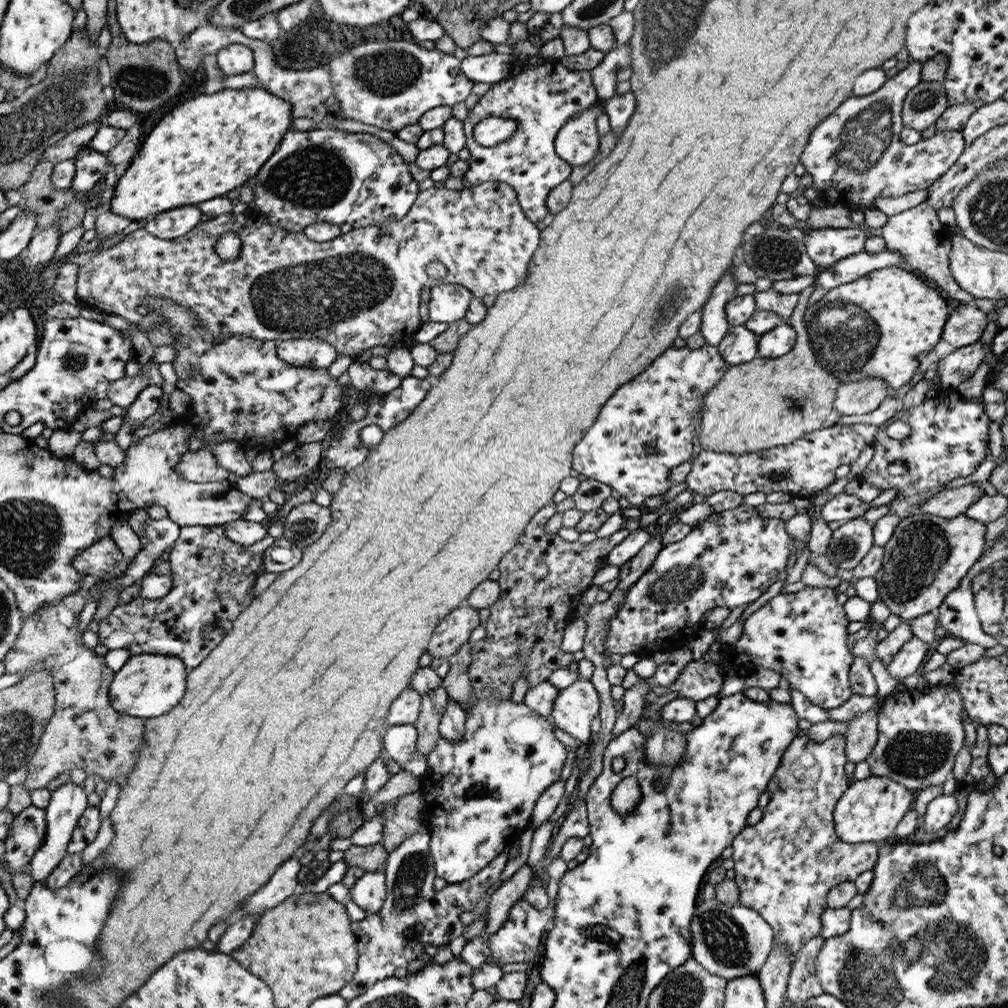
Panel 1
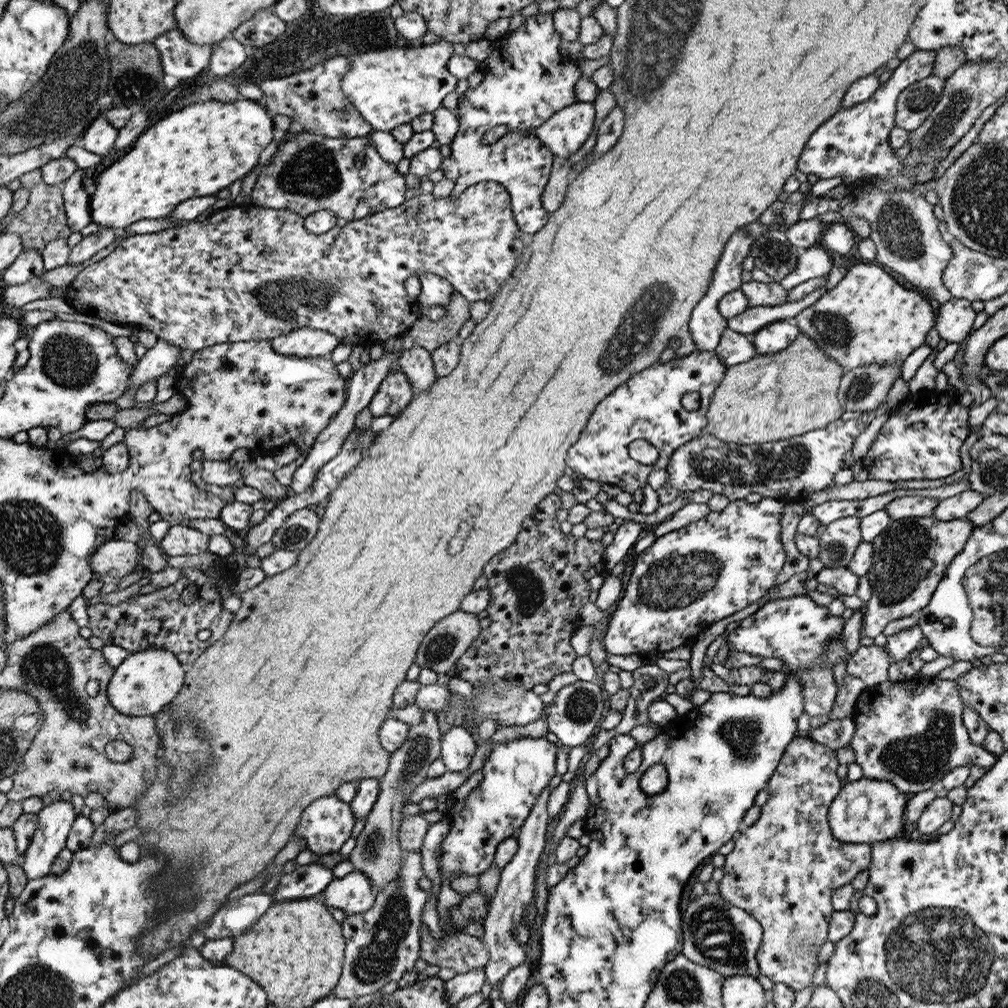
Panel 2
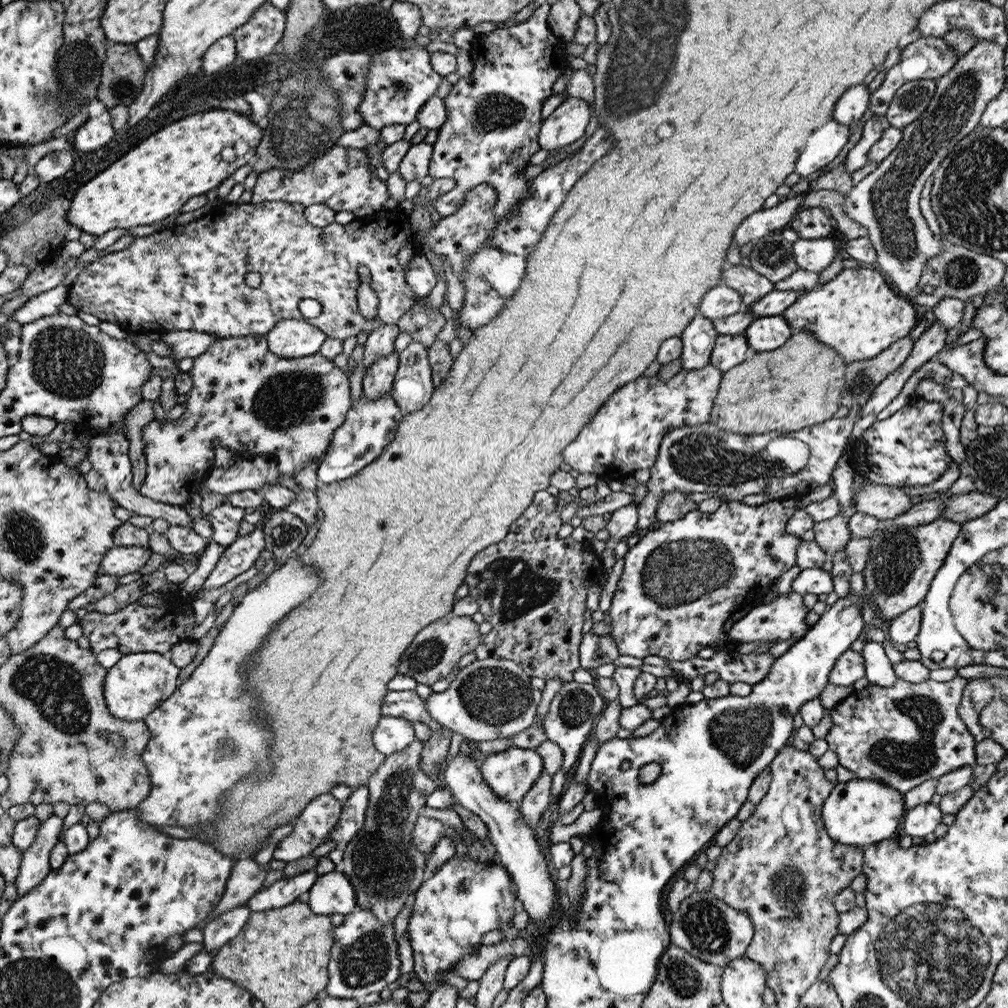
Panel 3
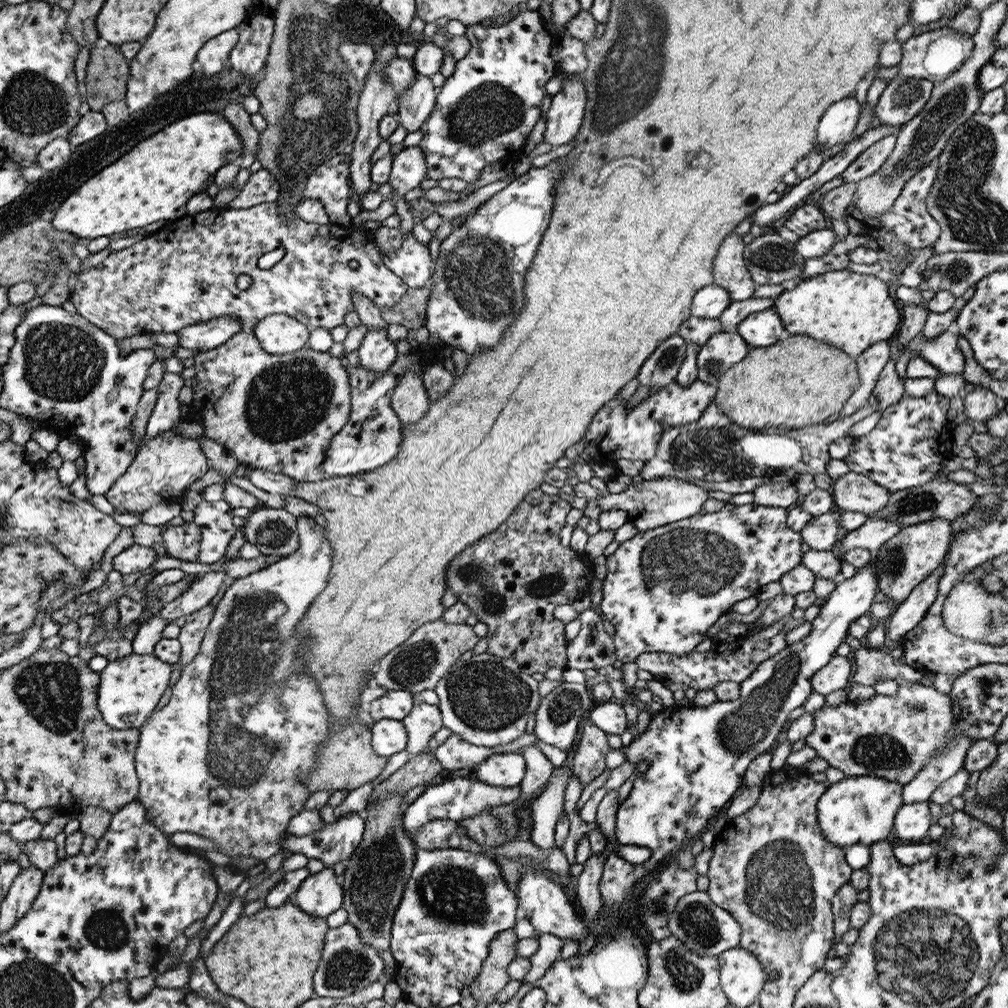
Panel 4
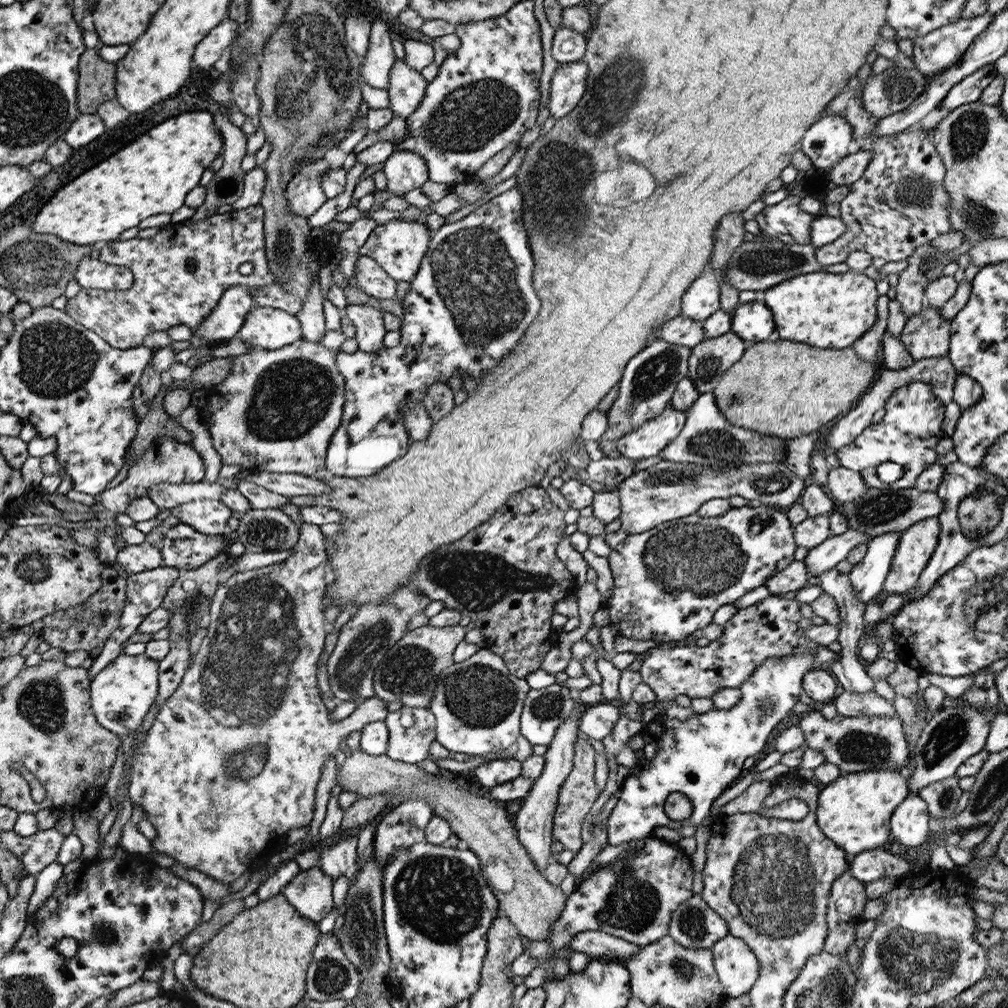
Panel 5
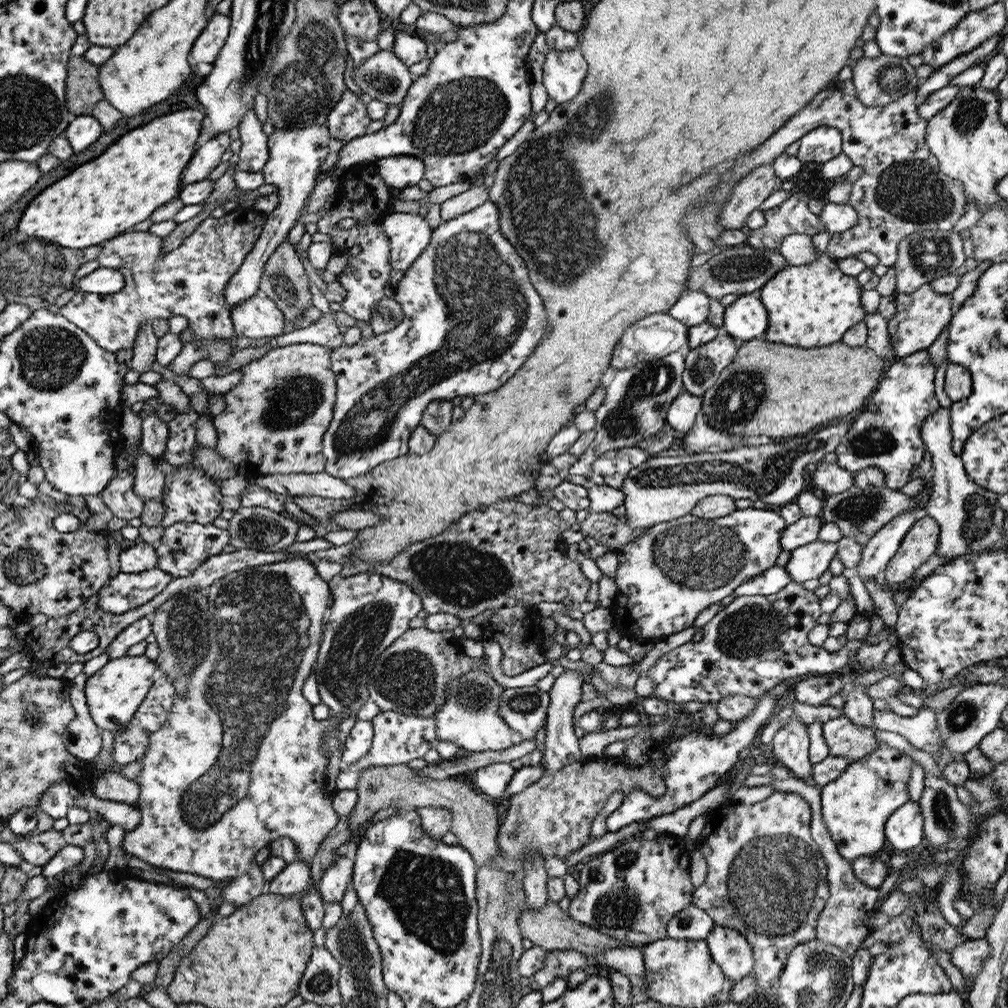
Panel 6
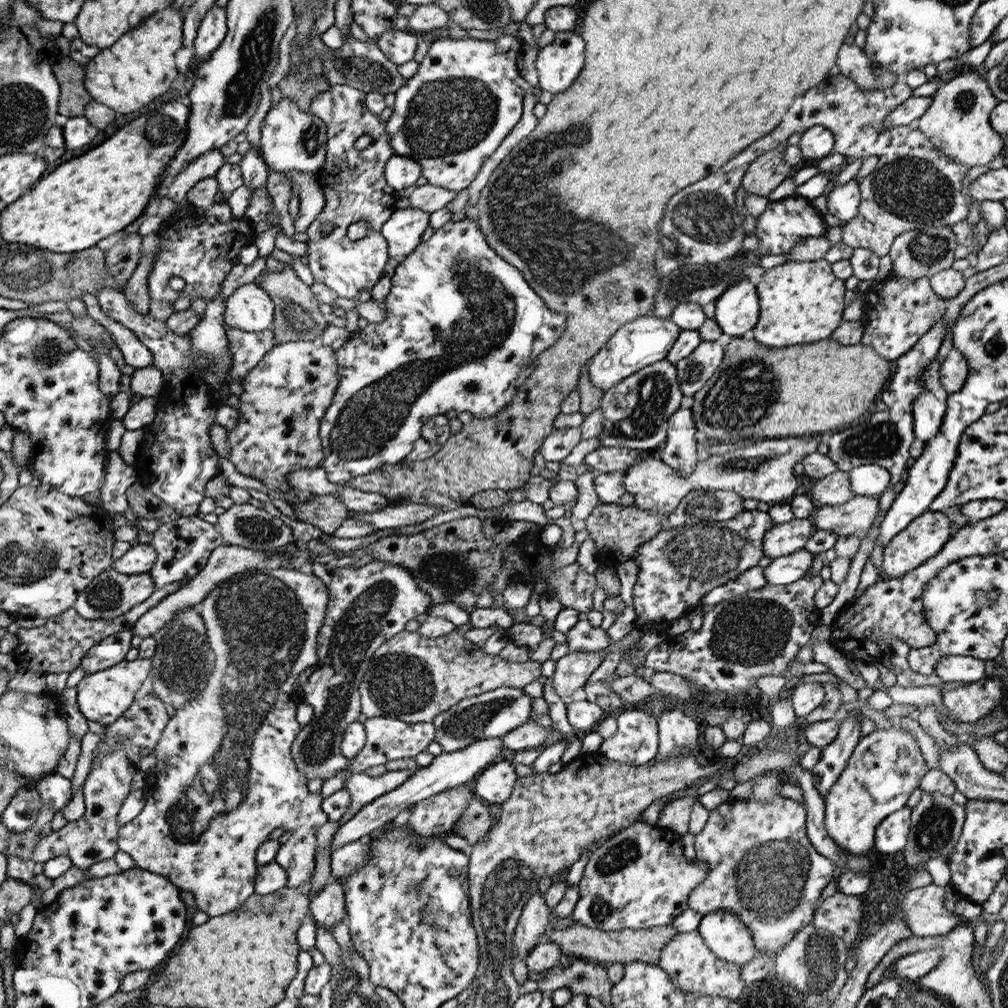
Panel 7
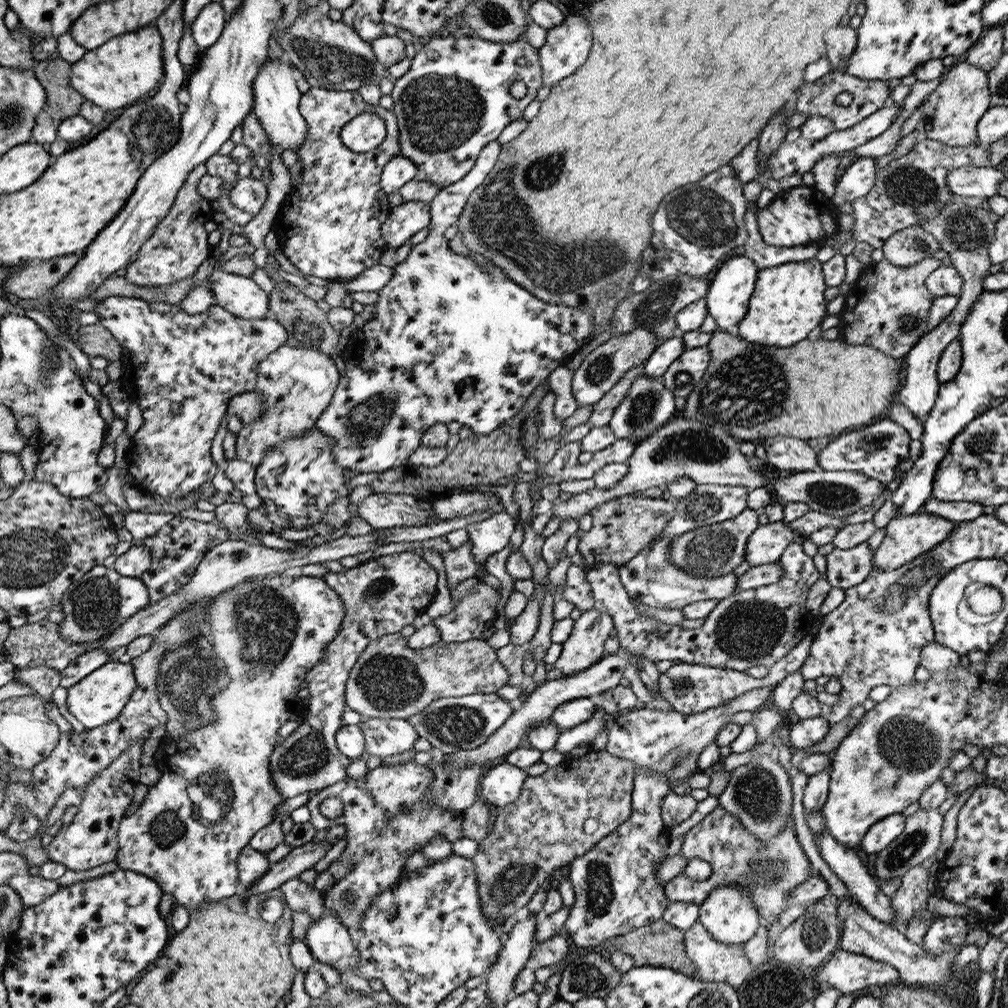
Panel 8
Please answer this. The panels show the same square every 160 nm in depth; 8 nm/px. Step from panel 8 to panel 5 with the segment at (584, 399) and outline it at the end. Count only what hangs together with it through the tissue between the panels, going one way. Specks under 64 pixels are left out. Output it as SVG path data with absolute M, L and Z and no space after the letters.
M682 314L662 323L655 334L656 339L665 340L668 344L694 348L705 339L703 321L696 321Z

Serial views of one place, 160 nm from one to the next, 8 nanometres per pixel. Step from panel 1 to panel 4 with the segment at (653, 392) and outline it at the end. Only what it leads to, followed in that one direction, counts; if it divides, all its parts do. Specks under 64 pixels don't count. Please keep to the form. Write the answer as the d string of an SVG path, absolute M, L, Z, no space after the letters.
M673 380L669 386L652 393L636 407L626 407L629 400L613 398L609 400L595 415L585 437L565 452L572 464L576 456L585 452L593 460L600 463L614 462L617 458L650 460L656 452L665 426L682 426L698 420L706 407L715 400L717 384L695 380L690 386L680 386Z

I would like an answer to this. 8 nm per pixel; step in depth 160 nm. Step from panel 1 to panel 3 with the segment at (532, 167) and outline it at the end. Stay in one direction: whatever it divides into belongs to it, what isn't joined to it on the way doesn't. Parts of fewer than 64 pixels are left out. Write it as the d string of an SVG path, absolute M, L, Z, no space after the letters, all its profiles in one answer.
M542 4L534 10L532 16L525 22L515 24L511 28L497 28L488 34L478 34L472 40L470 52L473 60L473 72L469 78L460 78L446 98L443 99L447 112L447 119L438 129L438 137L434 142L432 159L429 164L429 175L436 178L453 178L456 186L439 196L436 200L429 201L417 196L411 200L401 201L397 210L408 214L418 204L430 209L435 208L437 216L450 216L454 214L465 200L470 188L479 184L491 184L497 192L493 211L500 218L509 217L513 211L527 197L529 193L529 180L522 175L524 168L530 165L530 158L540 149L539 130L543 120L540 116L543 102L552 96L555 82L569 70L568 56L565 54L564 40L556 37L548 27L548 16L551 5Z

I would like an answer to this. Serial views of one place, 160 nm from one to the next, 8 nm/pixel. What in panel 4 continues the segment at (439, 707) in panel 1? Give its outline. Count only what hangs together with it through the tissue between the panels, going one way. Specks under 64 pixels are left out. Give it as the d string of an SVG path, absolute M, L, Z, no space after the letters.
M387 792L385 799L368 805L365 831L353 855L344 860L342 907L349 914L347 923L355 926L362 942L371 944L381 953L392 947L393 918L401 904L407 880L411 877L416 859L414 840L403 828L408 805L400 807L406 792Z

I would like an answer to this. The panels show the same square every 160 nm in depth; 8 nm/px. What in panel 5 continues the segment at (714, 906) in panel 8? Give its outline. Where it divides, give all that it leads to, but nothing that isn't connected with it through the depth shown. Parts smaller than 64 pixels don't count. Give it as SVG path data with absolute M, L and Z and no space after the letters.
M728 933L712 945L714 967L726 997L749 994L760 976L760 963L752 949Z

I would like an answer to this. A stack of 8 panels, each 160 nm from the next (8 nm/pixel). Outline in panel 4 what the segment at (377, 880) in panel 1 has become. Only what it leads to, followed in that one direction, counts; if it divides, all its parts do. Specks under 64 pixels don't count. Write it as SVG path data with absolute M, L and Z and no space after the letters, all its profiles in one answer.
M325 867L318 873L308 875L299 884L292 899L310 916L326 919L342 907L343 886L340 880L333 868Z

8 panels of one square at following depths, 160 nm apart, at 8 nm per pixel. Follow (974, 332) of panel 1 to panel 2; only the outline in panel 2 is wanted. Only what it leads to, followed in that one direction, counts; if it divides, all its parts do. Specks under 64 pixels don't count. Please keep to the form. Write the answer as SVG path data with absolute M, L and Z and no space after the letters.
M953 298L941 305L936 305L935 325L941 339L960 343L972 328L976 312L970 301Z

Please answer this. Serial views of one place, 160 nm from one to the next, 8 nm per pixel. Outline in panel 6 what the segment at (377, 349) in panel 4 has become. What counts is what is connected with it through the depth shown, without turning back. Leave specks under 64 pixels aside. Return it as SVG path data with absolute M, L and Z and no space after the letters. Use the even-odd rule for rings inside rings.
M356 163L346 167L339 179L337 199L332 209L317 222L317 232L332 237L333 255L344 255L354 246L360 246L358 255L348 259L347 267L338 275L337 282L346 289L346 298L338 307L355 318L370 324L372 307L384 298L384 287L388 284L390 270L393 269L388 248L388 237L382 229L383 220L390 206L390 188L384 184L384 179L378 172L376 163ZM342 218L357 220L358 227L352 229L337 229L335 224Z

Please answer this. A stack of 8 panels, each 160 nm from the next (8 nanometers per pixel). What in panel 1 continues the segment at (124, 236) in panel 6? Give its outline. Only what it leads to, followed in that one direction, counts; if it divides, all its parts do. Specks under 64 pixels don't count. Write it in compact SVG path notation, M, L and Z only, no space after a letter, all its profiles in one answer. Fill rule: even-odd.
M486 181L460 190L450 190L444 186L428 188L417 196L416 202L400 220L387 220L362 228L353 228L348 233L341 234L323 243L310 240L304 232L289 231L287 228L270 224L266 217L258 210L248 209L244 213L236 214L232 212L208 218L207 221L198 223L192 231L170 240L154 236L153 233L148 232L143 227L129 233L119 243L104 251L88 251L86 254L77 254L77 256L73 256L71 262L79 266L77 276L78 294L76 294L76 297L80 301L80 306L88 309L92 308L95 312L116 314L129 320L131 323L140 325L154 347L159 344L174 344L179 340L179 334L171 331L171 326L167 323L165 316L159 315L152 309L147 303L146 297L162 297L162 299L168 299L189 308L195 314L197 320L201 321L201 326L214 334L222 334L224 336L242 334L248 337L253 336L256 340L275 340L276 342L290 339L321 338L333 344L337 348L339 355L351 356L354 362L358 359L358 355L361 352L374 346L394 345L397 343L410 345L413 342L414 333L420 328L420 324L424 323L420 322L420 312L418 312L418 308L420 308L420 292L418 292L418 288L423 289L425 286L432 288L432 286L440 284L456 284L469 289L474 298L484 298L488 294L499 295L502 292L508 292L512 288L518 287L518 284L522 284L522 281L526 278L531 256L538 248L540 231L535 224L532 224L526 218L524 211L519 205L516 191L509 184L498 181ZM224 232L236 232L240 236L240 240L242 240L240 254L236 260L224 261L214 251L216 242L218 242L218 239ZM430 262L442 262L446 266L447 275L438 280L430 278L426 274L426 266ZM138 306L146 306L148 313L140 314Z

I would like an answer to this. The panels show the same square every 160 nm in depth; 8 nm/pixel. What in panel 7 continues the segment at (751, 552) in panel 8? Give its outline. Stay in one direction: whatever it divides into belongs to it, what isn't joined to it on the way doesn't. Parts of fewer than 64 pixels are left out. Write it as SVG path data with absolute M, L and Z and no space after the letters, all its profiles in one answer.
M811 518L793 519L786 524L776 524L764 534L762 553L771 559L800 551L816 531Z

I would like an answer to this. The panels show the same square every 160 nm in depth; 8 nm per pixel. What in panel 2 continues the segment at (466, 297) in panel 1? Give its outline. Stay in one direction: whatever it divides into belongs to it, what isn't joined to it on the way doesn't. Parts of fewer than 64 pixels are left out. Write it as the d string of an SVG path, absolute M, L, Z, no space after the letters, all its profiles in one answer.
M425 272L419 276L422 290L418 296L419 312L424 312L430 307L444 307L450 304L450 295L454 293L454 286L445 278L440 278L436 273Z

